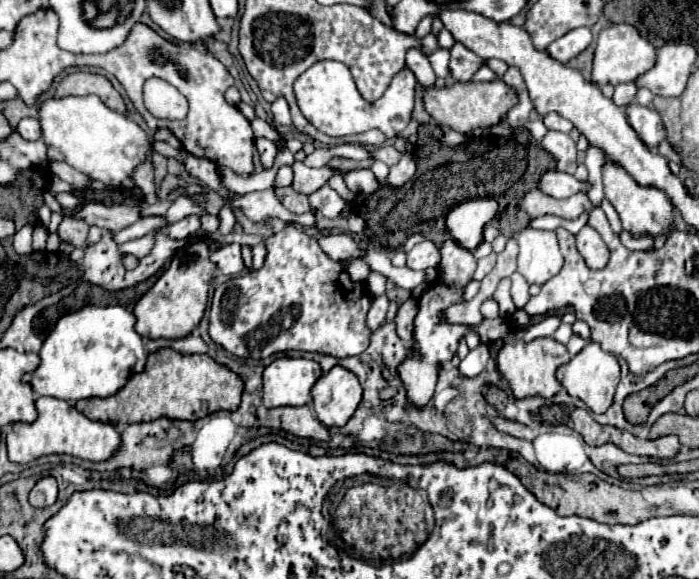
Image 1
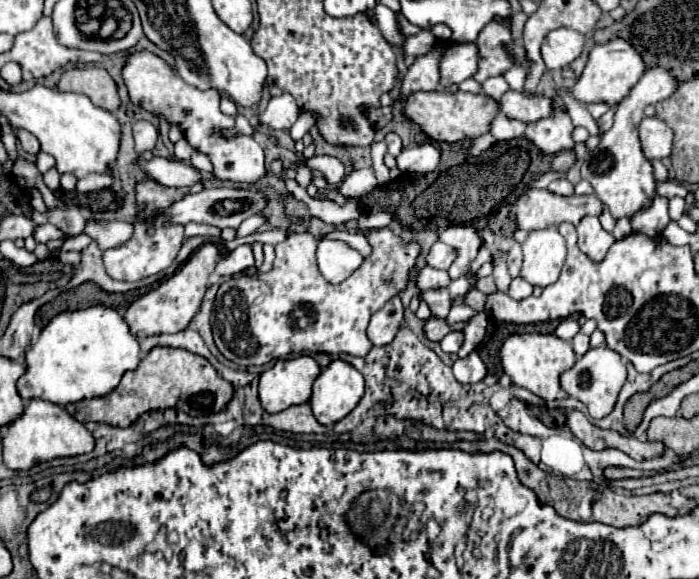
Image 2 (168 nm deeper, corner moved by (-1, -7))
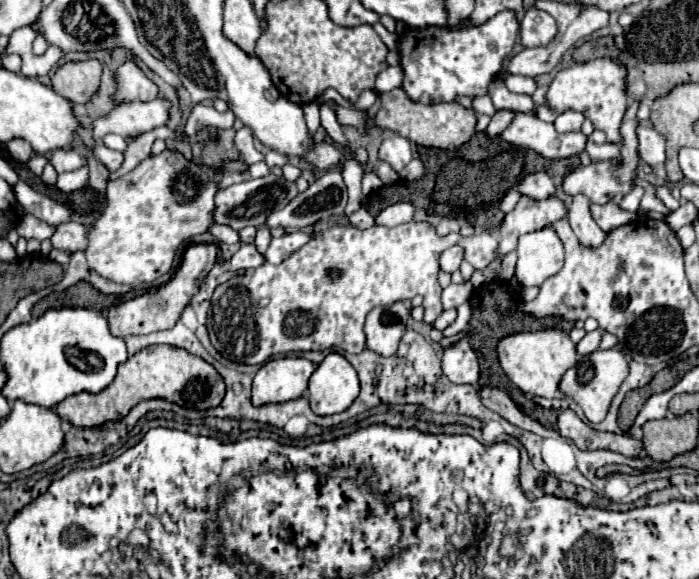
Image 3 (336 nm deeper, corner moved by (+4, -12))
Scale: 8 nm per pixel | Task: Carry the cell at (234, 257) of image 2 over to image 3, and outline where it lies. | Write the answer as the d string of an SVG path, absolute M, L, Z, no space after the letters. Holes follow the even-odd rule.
M242 244L230 260L230 270L248 270L258 268L264 262L264 256L256 250L254 244Z

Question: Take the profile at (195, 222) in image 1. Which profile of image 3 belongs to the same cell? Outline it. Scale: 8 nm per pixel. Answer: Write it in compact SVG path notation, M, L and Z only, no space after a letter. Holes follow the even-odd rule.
M214 224L210 228L210 232L216 236L216 240L220 242L226 242L226 244L240 244L240 236L238 236L238 230L234 228L228 228L226 224Z

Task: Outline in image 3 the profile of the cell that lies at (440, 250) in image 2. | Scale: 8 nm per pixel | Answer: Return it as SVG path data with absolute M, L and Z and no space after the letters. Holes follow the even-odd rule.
M452 246L440 256L440 268L444 272L454 272L460 268L460 262L464 258L464 248L462 246Z

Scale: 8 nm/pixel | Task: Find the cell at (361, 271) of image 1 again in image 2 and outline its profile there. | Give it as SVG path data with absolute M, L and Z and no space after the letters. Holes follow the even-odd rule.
M395 295L393 299L389 299L385 303L383 309L379 309L377 313L371 315L371 323L367 327L367 337L373 345L381 347L393 341L395 333L399 331L401 323L403 323L403 303L399 299L399 295Z

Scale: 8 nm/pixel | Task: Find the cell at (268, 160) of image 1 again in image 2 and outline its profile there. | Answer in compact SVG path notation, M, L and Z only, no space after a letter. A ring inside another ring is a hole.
M301 113L299 119L295 121L295 125L291 127L291 139L299 141L313 125L315 125L315 119L311 117L311 113Z

